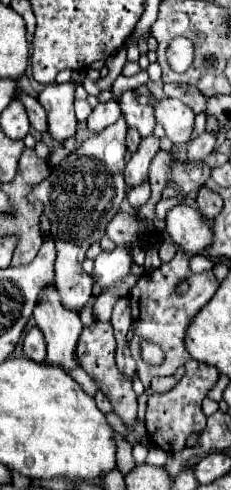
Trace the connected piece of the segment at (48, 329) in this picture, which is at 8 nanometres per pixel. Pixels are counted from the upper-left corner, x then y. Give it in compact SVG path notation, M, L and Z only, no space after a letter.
M55 288L39 296L33 318L47 342L47 364L65 372L79 368L77 342L83 332L83 324L77 314L65 310Z

